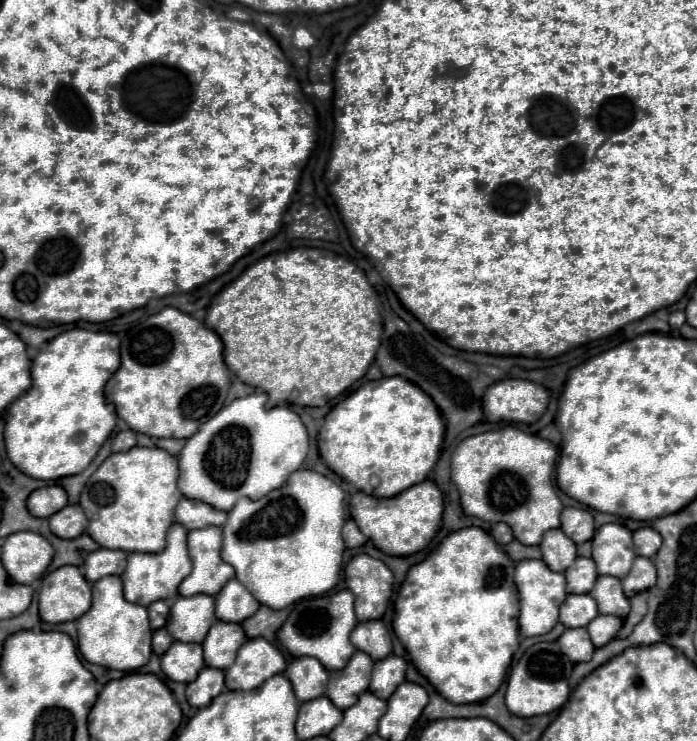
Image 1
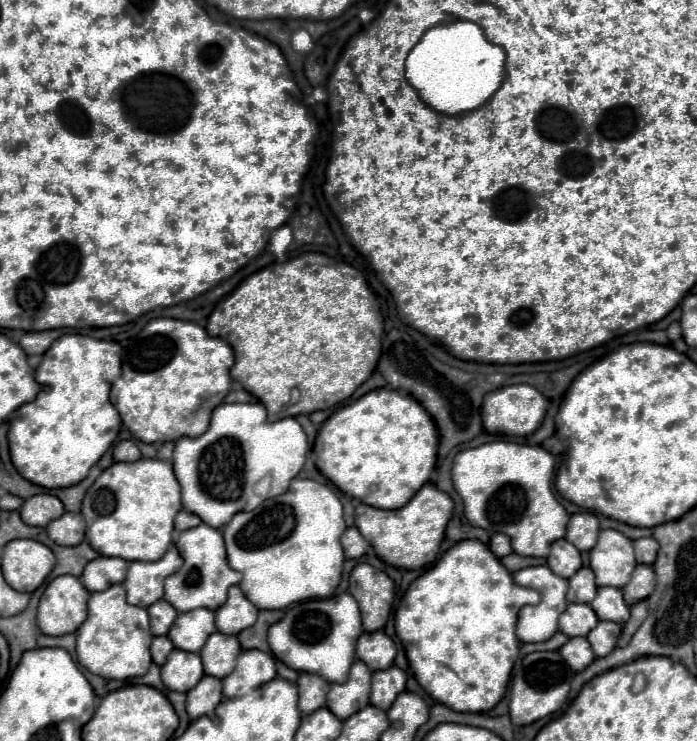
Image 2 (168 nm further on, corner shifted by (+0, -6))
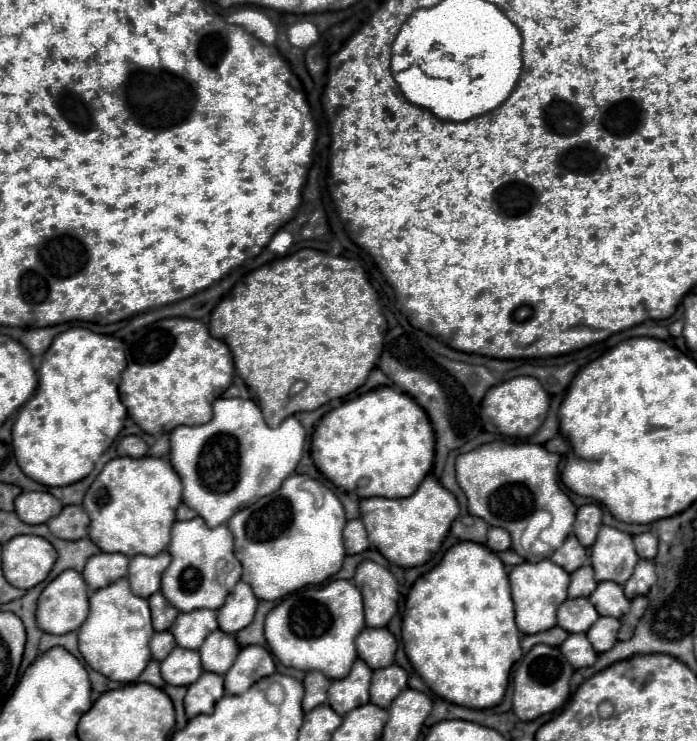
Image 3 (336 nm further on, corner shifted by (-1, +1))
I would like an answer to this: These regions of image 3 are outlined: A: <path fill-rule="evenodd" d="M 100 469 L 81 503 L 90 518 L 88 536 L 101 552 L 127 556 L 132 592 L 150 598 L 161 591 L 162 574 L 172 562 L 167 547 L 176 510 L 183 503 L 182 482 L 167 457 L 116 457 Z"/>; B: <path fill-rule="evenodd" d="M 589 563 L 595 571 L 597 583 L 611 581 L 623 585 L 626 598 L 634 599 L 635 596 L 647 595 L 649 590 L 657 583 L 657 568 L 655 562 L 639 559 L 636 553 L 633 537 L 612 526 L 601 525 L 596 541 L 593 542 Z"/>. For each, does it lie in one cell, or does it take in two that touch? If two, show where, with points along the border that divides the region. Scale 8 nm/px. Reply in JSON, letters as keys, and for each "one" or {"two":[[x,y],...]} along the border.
{"A":{"two":[[166,551],[162,550],[155,555],[136,554],[130,559]]},"B":{"two":[[639,559],[631,575],[622,584]]}}

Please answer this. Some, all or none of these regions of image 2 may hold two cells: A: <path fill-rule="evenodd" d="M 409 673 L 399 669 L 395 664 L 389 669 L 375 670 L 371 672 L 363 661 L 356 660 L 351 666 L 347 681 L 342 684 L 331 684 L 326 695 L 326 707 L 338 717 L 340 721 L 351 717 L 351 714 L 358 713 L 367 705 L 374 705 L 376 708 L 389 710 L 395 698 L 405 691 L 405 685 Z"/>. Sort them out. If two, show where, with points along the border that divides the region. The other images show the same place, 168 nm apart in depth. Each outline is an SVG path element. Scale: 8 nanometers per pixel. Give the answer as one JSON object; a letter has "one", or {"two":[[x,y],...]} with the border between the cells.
{"A":{"two":[[372,672],[368,696],[370,704]]}}

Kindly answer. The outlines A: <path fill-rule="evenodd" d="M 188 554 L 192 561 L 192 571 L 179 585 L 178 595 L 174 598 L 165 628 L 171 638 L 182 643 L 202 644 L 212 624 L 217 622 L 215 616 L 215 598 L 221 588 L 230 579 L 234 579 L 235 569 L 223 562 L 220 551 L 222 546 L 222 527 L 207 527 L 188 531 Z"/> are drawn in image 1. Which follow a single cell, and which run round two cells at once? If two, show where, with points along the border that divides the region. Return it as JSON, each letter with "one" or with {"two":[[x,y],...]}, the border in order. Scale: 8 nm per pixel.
{"A":{"two":[[178,594],[188,596],[202,592],[213,596]]}}

